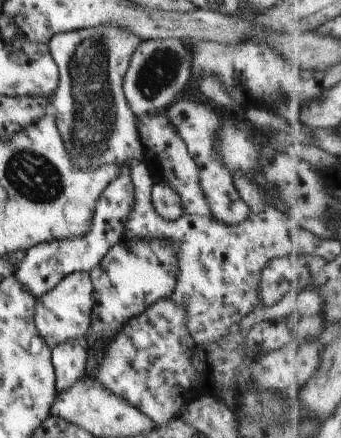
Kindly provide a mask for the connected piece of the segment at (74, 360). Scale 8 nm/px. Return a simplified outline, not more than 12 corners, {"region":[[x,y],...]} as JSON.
{"region":[[85,336],[50,351],[55,391],[83,375]]}

